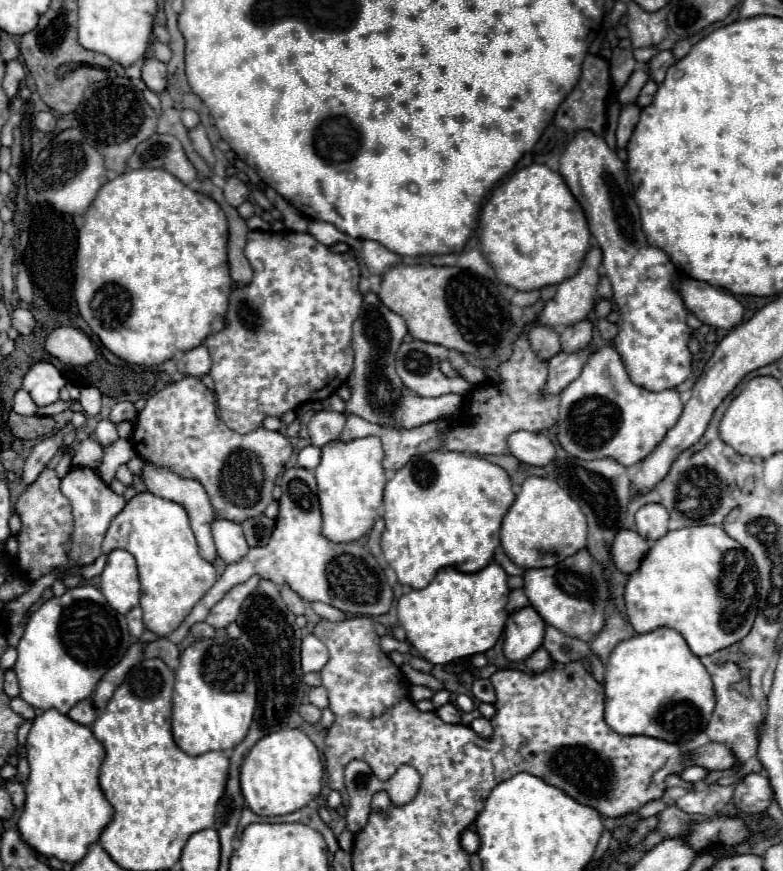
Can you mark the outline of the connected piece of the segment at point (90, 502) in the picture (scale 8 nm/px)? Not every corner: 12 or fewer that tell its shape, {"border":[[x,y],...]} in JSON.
{"border":[[91,467],[61,491],[73,507],[73,567],[91,565],[127,501]]}

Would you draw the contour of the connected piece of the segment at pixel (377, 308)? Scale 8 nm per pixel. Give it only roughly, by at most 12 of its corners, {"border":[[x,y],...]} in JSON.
{"border":[[375,293],[353,323],[345,415],[415,429],[463,397],[425,399],[395,373],[405,321]]}

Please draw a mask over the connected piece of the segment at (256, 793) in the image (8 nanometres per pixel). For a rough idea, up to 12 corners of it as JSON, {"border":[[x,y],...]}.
{"border":[[301,729],[261,737],[241,763],[255,815],[305,807],[323,765]]}

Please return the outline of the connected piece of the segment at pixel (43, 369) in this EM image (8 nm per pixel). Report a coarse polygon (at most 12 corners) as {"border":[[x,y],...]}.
{"border":[[37,361],[23,389],[37,405],[59,399],[65,385],[53,363]]}

